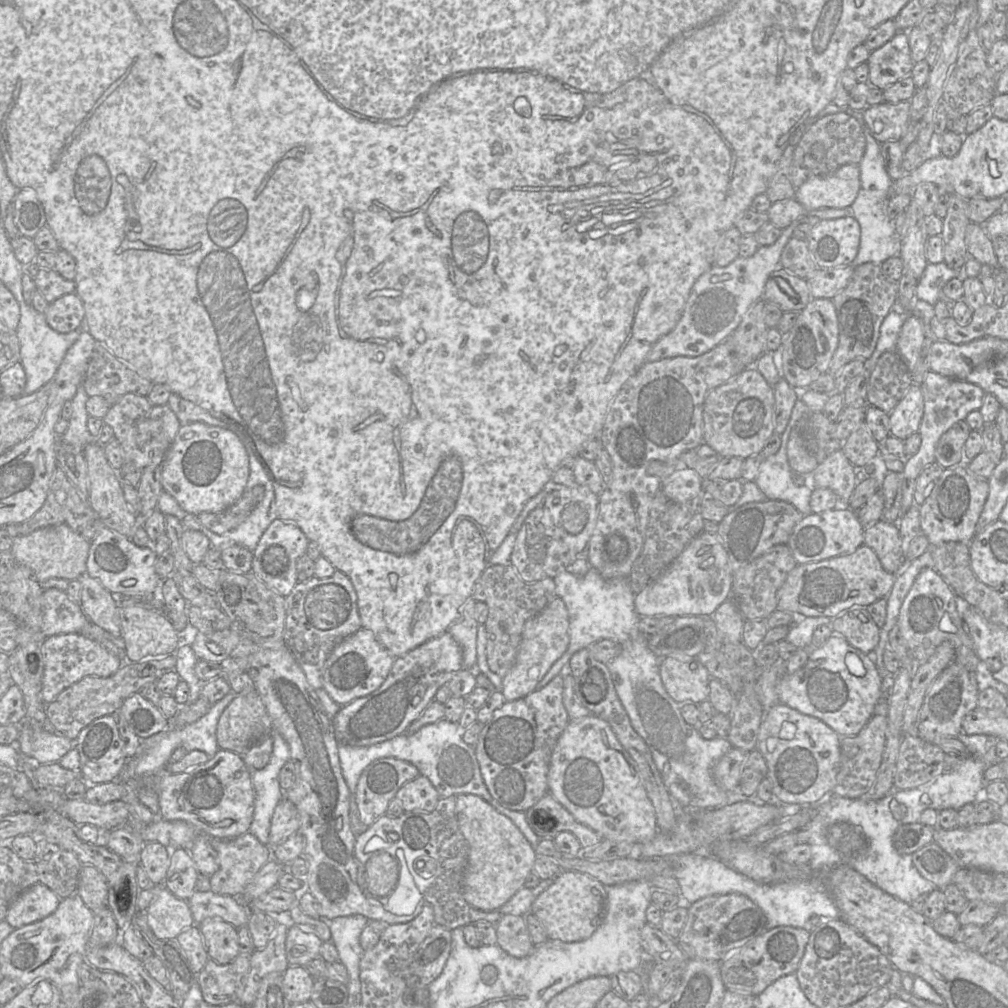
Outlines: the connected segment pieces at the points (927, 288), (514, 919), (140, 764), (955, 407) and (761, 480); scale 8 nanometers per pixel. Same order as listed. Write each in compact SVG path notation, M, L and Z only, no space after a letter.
M928 262L922 277L918 280L915 297L935 305L943 287L953 278L962 277L963 270L950 268L945 262L931 264Z
M504 914L495 928L497 945L510 956L525 958L534 951L525 916Z
M229 692L221 700L211 705L209 711L194 723L184 727L169 727L142 740L140 744L140 753L137 755L137 764L134 770L134 781L131 784L135 790L138 799L155 814L160 814L159 797L154 789L154 777L167 773L166 766L169 764L172 753L179 747L186 751L200 750L205 752L210 758L220 749L217 743L217 726L221 714L226 707L238 696L234 692Z
M928 371L920 384L924 399L924 413L918 433L921 436L919 450L905 459L902 474L902 514L914 505L913 494L917 478L920 473L930 464L935 462L935 449L940 437L955 423L965 420L973 410L979 410L983 403L985 391L979 386L957 379L943 376L933 371Z
M787 440L779 450L762 461L754 479L759 489L769 500L782 500L792 504L803 516L811 513L812 484L797 486L792 480L792 469L787 459Z

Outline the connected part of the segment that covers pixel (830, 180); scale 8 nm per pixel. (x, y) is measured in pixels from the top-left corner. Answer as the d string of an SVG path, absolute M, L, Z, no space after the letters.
M846 164L826 176L813 176L796 188L794 198L806 209L845 208L852 205L860 188L860 170L855 164Z

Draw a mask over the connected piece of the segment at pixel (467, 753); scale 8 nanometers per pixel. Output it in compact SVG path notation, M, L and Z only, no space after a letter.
M446 718L438 722L423 726L413 734L403 733L390 740L371 746L354 747L338 744L338 757L342 775L350 791L349 818L354 835L360 835L365 827L360 818L356 803L356 787L363 770L375 760L381 758L396 758L413 764L420 775L427 777L437 790L440 798L458 796L460 794L473 794L489 803L497 812L509 818L523 833L532 848L535 850L540 838L529 826L525 812L512 811L497 802L489 793L481 775L479 763L474 747L467 745L462 738L463 730L457 723Z

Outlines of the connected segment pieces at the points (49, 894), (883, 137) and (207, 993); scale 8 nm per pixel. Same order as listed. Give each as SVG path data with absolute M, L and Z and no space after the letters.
M38 882L10 904L5 920L14 929L40 921L55 912L61 900L55 892Z
M910 101L898 103L882 102L867 106L863 118L871 135L879 143L899 141L905 134L910 110Z
M238 955L232 962L220 965L208 959L197 975L204 1001L223 1006L236 1001L237 989L250 969L250 955Z

